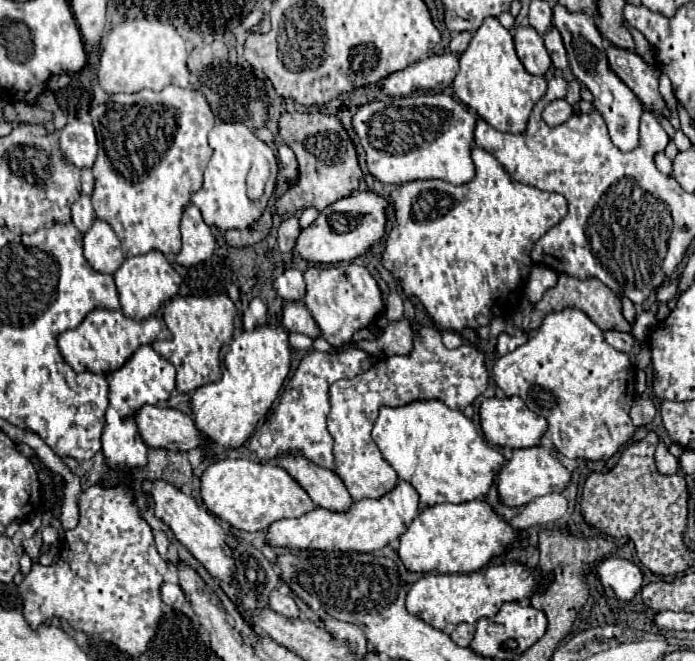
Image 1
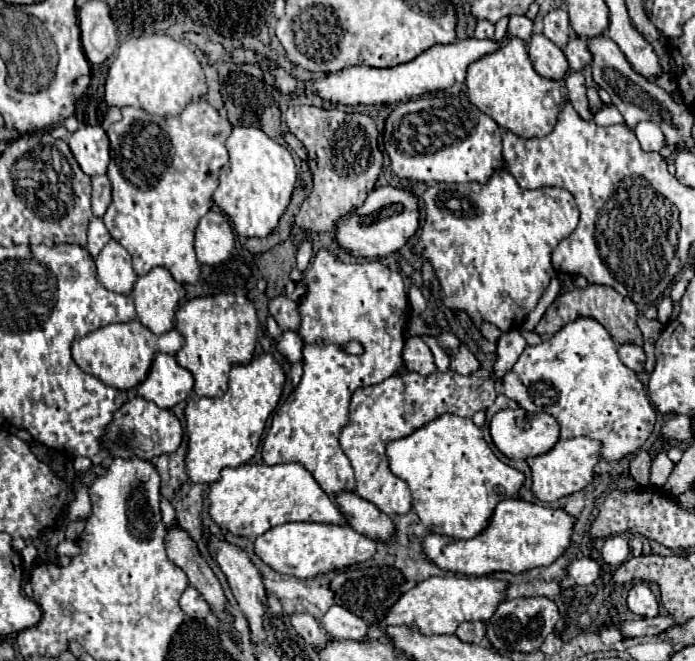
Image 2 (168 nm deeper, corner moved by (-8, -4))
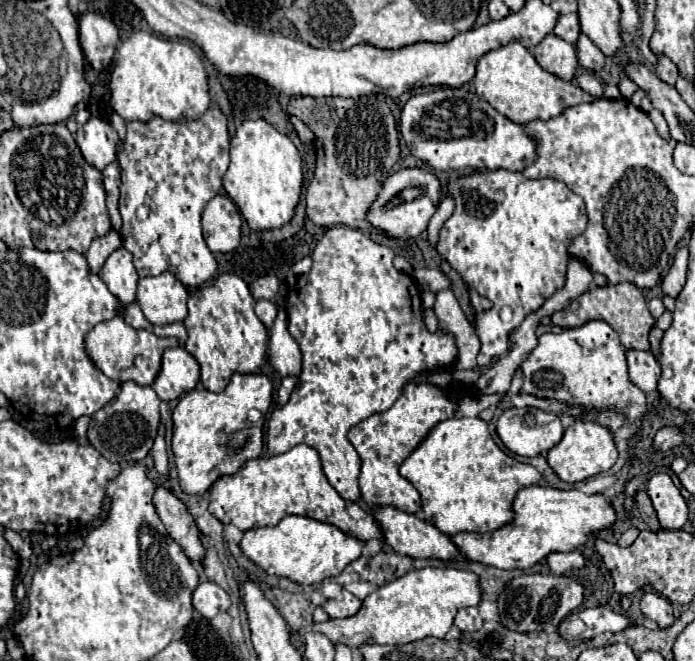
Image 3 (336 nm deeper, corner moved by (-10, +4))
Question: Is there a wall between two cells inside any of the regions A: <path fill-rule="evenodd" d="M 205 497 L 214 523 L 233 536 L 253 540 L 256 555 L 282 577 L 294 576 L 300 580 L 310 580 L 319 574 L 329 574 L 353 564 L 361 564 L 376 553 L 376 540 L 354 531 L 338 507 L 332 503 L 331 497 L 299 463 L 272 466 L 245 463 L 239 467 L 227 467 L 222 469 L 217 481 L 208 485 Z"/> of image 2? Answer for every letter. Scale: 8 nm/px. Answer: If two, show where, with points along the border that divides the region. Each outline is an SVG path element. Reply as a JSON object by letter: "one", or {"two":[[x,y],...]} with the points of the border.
{"A":{"two":[[346,524],[314,521],[283,522],[272,526],[253,540]]}}

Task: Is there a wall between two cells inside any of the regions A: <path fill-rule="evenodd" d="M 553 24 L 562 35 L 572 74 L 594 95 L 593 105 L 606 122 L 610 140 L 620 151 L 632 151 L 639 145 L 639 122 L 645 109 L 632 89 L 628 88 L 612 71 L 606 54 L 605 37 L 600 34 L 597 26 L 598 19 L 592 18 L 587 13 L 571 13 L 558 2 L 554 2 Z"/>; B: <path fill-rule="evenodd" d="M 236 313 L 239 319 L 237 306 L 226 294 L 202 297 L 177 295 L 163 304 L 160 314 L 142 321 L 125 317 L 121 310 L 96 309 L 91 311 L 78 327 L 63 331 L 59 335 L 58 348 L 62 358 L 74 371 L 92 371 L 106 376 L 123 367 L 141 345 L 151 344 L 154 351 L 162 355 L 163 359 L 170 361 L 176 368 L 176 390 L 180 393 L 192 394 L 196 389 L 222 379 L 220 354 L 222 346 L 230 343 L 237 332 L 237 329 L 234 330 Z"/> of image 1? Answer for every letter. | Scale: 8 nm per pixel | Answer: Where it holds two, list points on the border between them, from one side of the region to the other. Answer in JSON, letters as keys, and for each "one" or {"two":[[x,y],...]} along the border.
{"A":"one","B":{"two":[[160,314],[170,333],[170,337],[150,343]]}}

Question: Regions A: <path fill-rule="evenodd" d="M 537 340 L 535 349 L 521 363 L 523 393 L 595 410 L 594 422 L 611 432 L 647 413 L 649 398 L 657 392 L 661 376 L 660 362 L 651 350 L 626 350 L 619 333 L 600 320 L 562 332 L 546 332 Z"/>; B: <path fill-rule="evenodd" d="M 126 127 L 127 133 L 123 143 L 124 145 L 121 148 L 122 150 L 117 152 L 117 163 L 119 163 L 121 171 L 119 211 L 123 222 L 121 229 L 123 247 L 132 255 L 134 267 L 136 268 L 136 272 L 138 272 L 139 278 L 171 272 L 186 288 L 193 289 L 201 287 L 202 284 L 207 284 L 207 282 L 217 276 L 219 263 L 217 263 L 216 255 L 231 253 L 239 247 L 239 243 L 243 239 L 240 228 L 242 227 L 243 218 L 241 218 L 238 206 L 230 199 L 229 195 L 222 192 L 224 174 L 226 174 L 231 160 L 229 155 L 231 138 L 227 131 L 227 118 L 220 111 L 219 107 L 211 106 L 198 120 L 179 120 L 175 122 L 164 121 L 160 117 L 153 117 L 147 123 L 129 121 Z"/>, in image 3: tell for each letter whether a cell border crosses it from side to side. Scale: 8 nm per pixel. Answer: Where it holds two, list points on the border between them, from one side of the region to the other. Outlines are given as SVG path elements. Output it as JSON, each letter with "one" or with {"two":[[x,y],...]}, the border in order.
{"A":{"two":[[627,350],[625,356],[628,376],[648,398]]},"B":{"two":[[222,192],[216,194],[205,205],[200,215],[203,239],[215,255]]}}

